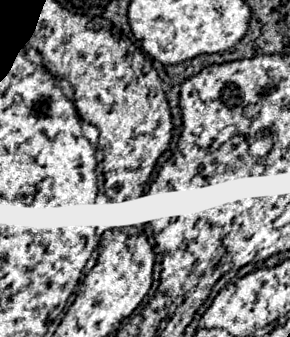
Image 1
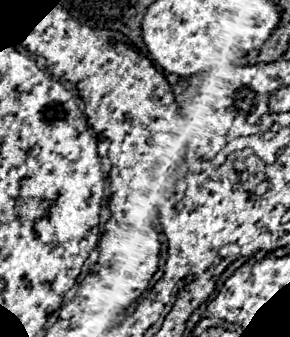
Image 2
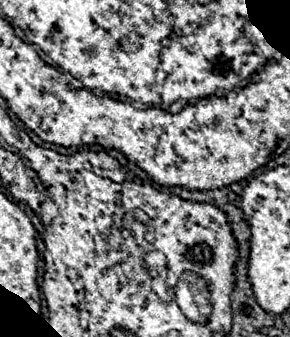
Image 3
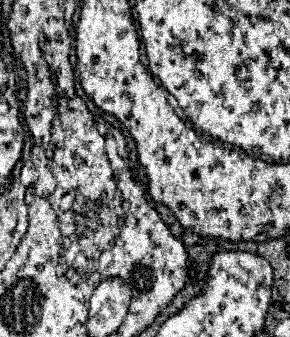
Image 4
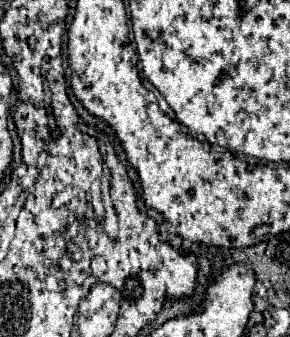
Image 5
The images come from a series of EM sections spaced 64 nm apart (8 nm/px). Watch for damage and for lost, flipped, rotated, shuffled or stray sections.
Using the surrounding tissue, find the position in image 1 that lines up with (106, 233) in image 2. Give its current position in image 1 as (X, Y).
(101, 240)

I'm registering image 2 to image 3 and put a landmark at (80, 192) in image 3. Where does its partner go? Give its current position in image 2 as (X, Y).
(202, 224)

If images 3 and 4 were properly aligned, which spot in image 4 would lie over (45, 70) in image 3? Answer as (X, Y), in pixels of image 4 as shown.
(126, 33)

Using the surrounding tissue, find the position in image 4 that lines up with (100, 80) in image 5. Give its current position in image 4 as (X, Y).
(109, 75)

